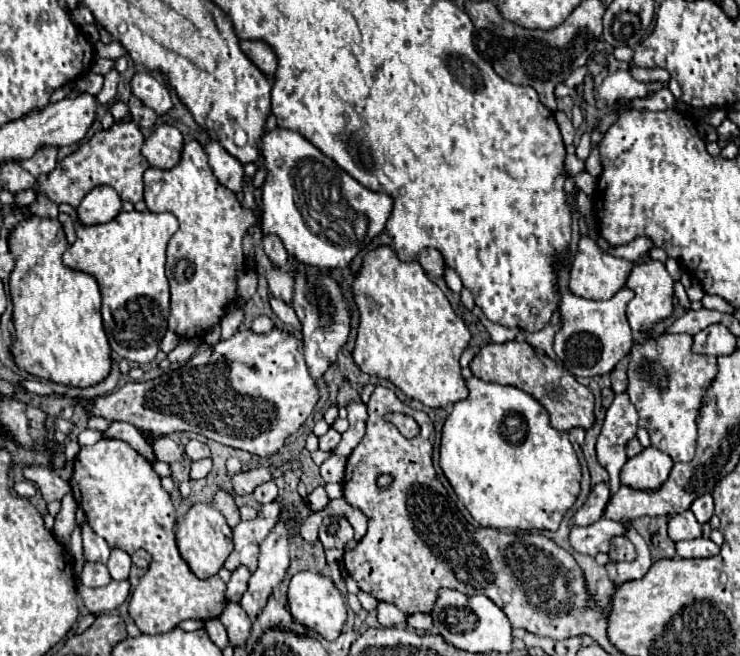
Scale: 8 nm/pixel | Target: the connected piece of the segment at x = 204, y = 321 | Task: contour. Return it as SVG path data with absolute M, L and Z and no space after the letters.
M197 141L185 143L181 161L173 169L149 167L143 181L147 209L151 213L169 211L179 221L179 231L167 245L167 279L171 287L169 329L181 339L201 339L221 321L237 295L237 279L245 273L241 239L255 225L255 215L243 209L237 195L213 177L205 151Z

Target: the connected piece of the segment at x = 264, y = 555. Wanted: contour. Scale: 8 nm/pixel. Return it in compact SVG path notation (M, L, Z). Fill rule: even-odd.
M281 515L275 529L263 541L259 567L249 579L247 595L243 595L241 599L241 607L247 611L251 619L261 615L263 607L267 605L267 599L279 587L279 583L283 581L289 569L289 541L287 541L285 523L287 517Z

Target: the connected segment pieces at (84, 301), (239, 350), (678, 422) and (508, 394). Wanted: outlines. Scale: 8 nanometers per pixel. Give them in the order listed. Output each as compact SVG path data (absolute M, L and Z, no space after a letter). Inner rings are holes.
M31 215L11 231L9 247L15 255L15 269L9 277L15 325L15 341L11 343L9 351L15 365L25 373L61 385L91 387L103 381L111 371L111 347L101 321L99 285L91 275L67 269L61 263L61 255L69 247L61 223Z
M241 329L231 339L219 341L209 347L205 353L197 353L199 369L189 371L189 361L177 371L165 373L151 381L131 381L109 395L101 395L87 401L87 413L103 417L107 421L127 421L139 431L153 431L157 435L171 435L179 431L191 431L205 435L217 443L255 453L259 457L269 457L277 453L285 439L295 433L305 419L313 413L313 407L319 399L315 381L309 377L305 359L303 359L303 341L295 335L289 335L283 329L271 329L267 333L255 333L253 329ZM193 381L209 381L203 385L193 385ZM229 387L243 397L229 397Z
M661 333L659 337L645 337L637 341L629 353L627 377L629 401L635 405L639 413L639 427L647 429L651 437L651 445L667 453L673 461L691 461L697 447L697 415L701 409L701 401L711 387L717 375L717 357L713 355L697 355L693 353L693 337L689 333Z
M471 377L467 379L467 389L469 397L457 401L443 423L439 447L439 467L451 483L455 495L467 507L471 517L483 527L509 531L557 531L563 515L571 509L579 495L581 481L581 465L577 461L573 445L567 439L567 433L553 429L549 425L547 409L529 393L517 387Z

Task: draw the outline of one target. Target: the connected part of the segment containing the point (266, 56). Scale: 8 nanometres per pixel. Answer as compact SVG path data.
M243 41L241 43L241 51L249 57L249 61L261 71L265 73L269 79L275 75L277 69L277 57L271 51L269 45L265 45L263 41Z

